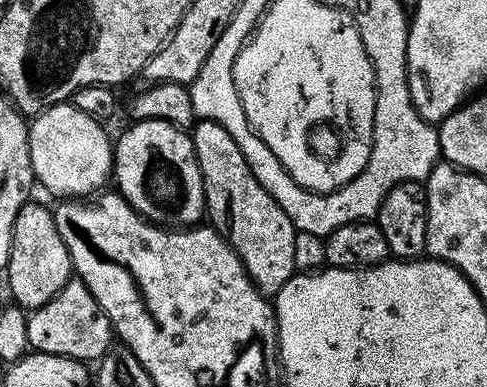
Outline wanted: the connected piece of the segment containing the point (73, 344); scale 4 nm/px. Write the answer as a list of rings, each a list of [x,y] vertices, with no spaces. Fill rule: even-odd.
[[[73,278],[46,302],[46,306],[31,309],[28,318],[28,347],[29,349],[69,356],[75,360],[85,362],[99,361],[105,356],[114,344],[114,329],[110,318],[98,306],[94,294],[84,285],[79,278]],[[113,340],[113,341],[112,341]]]

